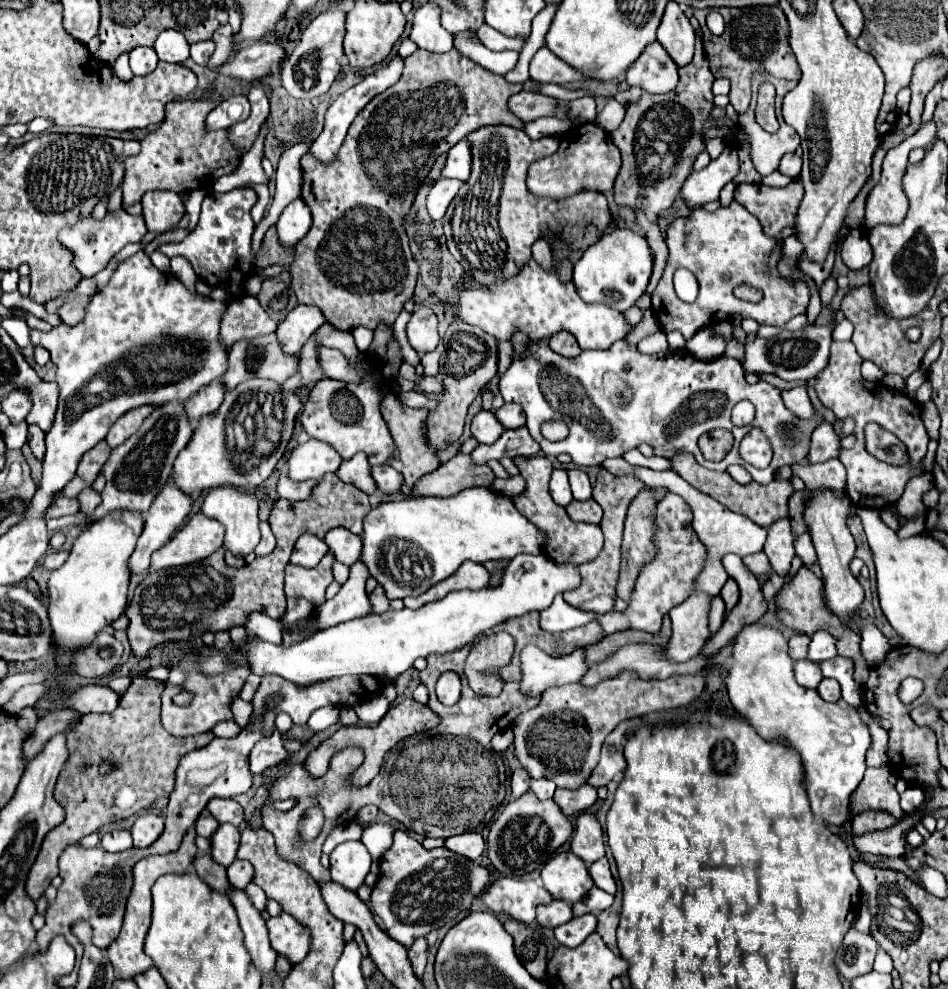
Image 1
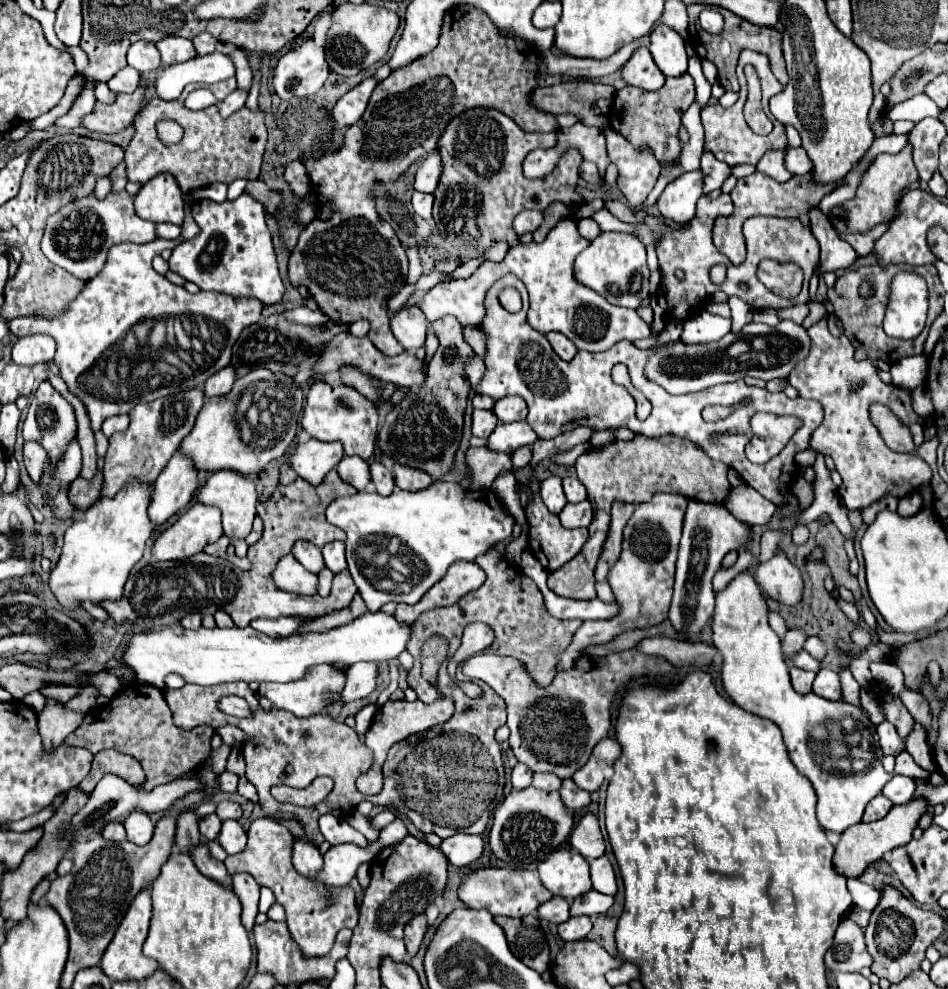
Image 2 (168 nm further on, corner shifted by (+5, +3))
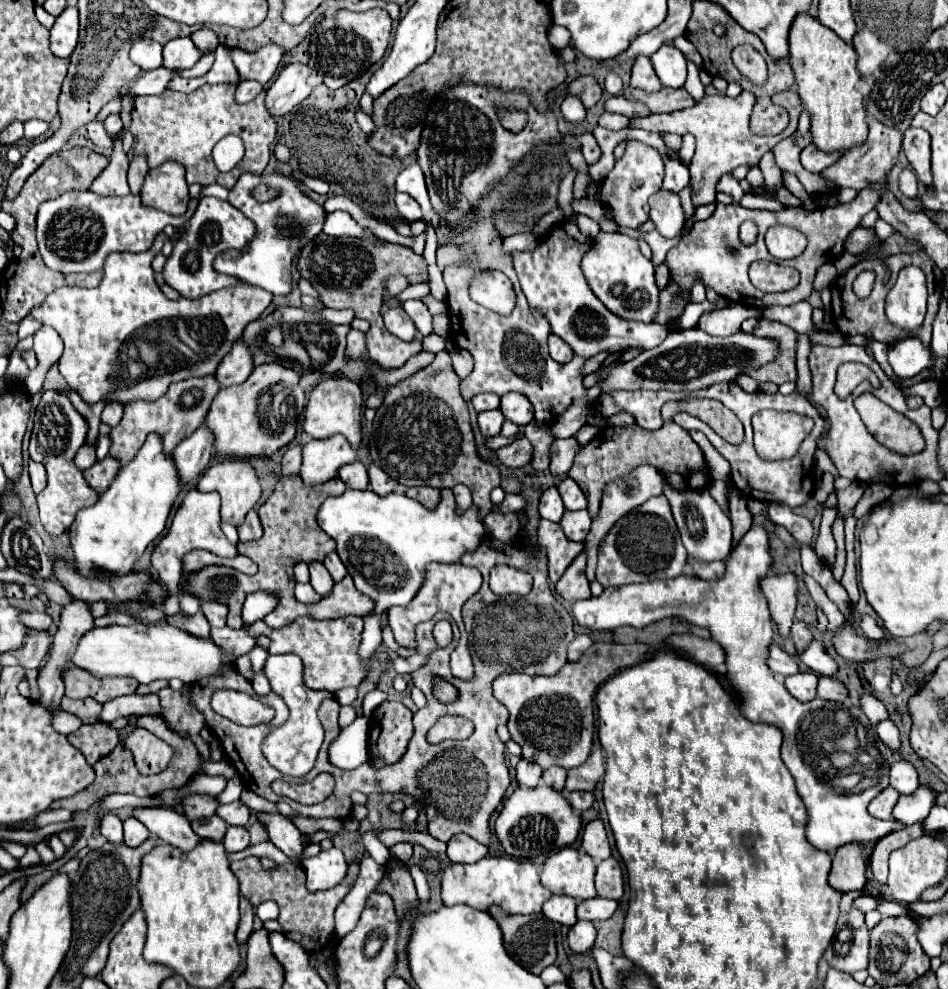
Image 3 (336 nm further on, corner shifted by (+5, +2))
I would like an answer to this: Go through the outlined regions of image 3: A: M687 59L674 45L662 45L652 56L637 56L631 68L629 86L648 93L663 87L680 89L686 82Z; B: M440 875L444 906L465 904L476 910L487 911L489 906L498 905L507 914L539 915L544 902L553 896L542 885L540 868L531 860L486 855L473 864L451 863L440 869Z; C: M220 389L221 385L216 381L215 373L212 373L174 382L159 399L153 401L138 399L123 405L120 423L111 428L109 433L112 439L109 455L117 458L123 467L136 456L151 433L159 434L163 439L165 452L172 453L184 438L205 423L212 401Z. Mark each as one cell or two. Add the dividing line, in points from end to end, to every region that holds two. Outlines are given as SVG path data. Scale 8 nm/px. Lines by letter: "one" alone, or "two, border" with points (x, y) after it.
A: two, border (650, 57), (649, 59), (655, 74), (663, 86)
B: one
C: one

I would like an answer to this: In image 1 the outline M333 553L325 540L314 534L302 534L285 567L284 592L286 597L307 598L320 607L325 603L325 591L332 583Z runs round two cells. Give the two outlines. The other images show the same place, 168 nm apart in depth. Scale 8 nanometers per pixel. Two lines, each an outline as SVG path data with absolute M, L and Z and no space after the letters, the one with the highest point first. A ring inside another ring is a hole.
M302 534L290 556L290 563L308 569L315 568L327 553L329 548L325 540L317 538L314 534Z
M327 553L315 568L305 568L296 564L287 564L285 567L284 592L286 597L307 598L320 607L325 603L325 591L332 583L332 564L334 564L333 553Z

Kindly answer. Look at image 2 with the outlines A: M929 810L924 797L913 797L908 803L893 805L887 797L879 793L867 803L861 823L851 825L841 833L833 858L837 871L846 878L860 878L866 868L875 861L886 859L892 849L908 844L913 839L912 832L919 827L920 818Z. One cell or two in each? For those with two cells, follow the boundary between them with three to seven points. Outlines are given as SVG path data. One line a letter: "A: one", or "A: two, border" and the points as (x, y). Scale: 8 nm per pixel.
A: two, border (893, 805), (886, 814), (877, 820), (861, 822)

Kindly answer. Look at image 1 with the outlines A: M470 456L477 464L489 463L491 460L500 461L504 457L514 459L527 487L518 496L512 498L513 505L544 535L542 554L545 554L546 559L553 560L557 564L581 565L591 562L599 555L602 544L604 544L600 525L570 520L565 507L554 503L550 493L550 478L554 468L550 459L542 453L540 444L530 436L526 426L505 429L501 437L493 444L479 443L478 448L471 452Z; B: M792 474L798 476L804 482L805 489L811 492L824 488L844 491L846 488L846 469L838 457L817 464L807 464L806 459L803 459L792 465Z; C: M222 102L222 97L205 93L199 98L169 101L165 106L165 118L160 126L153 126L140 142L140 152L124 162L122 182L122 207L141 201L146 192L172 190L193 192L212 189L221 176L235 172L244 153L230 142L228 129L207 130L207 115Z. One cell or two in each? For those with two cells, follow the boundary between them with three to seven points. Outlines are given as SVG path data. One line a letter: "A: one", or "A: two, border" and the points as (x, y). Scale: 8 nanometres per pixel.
A: two, border (541, 453), (539, 452), (528, 457), (516, 456), (513, 458)
B: one
C: one

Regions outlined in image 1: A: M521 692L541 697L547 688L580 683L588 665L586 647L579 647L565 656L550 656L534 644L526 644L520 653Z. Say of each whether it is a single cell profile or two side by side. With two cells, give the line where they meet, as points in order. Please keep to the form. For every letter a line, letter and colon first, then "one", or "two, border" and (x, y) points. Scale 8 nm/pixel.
A: one

